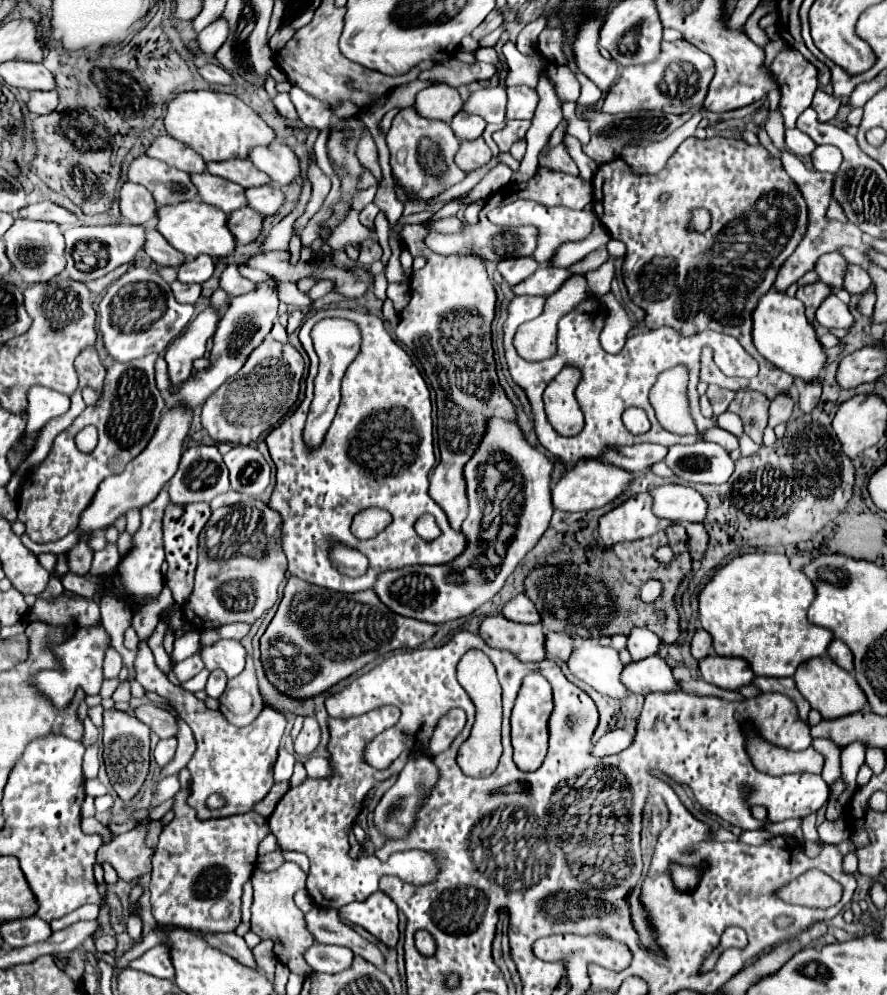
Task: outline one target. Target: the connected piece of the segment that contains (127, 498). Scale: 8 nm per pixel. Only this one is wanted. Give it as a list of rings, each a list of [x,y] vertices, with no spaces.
[[[165,410],[147,448],[139,456],[135,456],[121,474],[115,474],[99,484],[91,504],[87,506],[87,510],[83,510],[83,514],[79,518],[79,526],[77,526],[79,534],[81,534],[79,542],[67,552],[69,572],[79,574],[79,576],[85,576],[89,572],[91,560],[93,560],[93,550],[89,548],[89,540],[95,536],[97,530],[105,530],[107,526],[113,526],[119,516],[125,516],[133,508],[141,510],[143,506],[147,506],[149,502],[155,500],[155,496],[163,490],[163,486],[177,472],[179,458],[181,458],[181,446],[189,432],[189,426],[191,426],[191,410]]]

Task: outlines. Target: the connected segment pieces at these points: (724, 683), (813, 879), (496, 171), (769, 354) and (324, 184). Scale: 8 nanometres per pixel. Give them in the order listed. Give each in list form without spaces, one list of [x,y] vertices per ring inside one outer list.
[[[717,654],[699,660],[699,670],[705,682],[725,690],[739,690],[755,678],[751,666],[743,658],[723,658]]]
[[[809,870],[801,874],[795,882],[779,890],[779,898],[799,906],[829,908],[841,900],[841,884],[819,870]]]
[[[497,164],[477,186],[473,186],[469,192],[465,192],[463,196],[457,196],[453,200],[457,200],[461,206],[467,206],[469,202],[475,202],[479,198],[487,200],[491,194],[495,194],[499,188],[503,188],[505,184],[510,184],[513,171],[507,164]]]
[[[771,288],[763,294],[753,310],[753,344],[763,358],[767,358],[773,366],[781,368],[791,376],[799,376],[803,380],[819,378],[819,372],[825,364],[825,350],[817,340],[813,326],[807,322],[803,314],[803,302],[787,296],[787,292],[779,292]]]
[[[311,162],[311,168],[307,172],[309,182],[311,182],[311,200],[307,202],[305,212],[295,220],[293,224],[293,234],[301,234],[301,230],[307,226],[307,222],[313,218],[313,214],[321,208],[321,204],[325,202],[329,190],[331,190],[331,180],[319,170],[319,166],[315,162]]]

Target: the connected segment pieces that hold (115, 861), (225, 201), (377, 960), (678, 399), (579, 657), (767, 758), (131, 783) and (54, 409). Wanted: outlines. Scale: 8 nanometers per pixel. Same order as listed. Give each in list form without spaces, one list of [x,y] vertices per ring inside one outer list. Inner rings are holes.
[[[150,819],[143,820],[139,827],[119,835],[102,845],[97,851],[97,863],[111,864],[120,879],[131,882],[139,881],[152,869],[155,850],[145,845],[146,826]]]
[[[209,172],[193,174],[191,178],[193,178],[193,182],[199,190],[199,200],[203,200],[205,204],[211,204],[211,206],[223,210],[225,214],[231,214],[233,210],[239,210],[239,208],[247,206],[243,186],[233,184],[225,178],[213,176]]]
[[[315,906],[309,914],[305,914],[305,922],[317,942],[348,947],[355,955],[363,956],[371,964],[381,968],[385,966],[383,952],[375,944],[361,938],[353,928],[343,924],[337,916],[337,910],[323,910]]]
[[[681,364],[665,370],[649,394],[659,424],[675,434],[697,434],[687,397],[688,374]]]
[[[581,640],[575,654],[567,660],[567,666],[577,678],[605,696],[623,700],[629,694],[619,678],[625,668],[619,652],[599,646],[597,640]]]
[[[751,742],[751,760],[763,772],[773,776],[802,772],[821,774],[825,764],[825,758],[811,746],[803,752],[791,752],[779,750],[777,746],[767,746],[767,742]]]
[[[115,708],[103,712],[103,762],[117,796],[127,802],[143,786],[149,774],[149,734],[151,728],[139,722],[131,712],[119,712]]]
[[[31,386],[27,400],[29,400],[27,406],[29,422],[25,432],[35,432],[43,428],[51,418],[57,418],[69,410],[69,396],[43,386]]]

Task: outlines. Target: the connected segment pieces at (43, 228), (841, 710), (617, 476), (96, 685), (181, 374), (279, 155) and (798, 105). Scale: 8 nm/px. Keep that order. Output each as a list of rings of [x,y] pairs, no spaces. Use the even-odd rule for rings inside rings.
[[[17,218],[15,224],[5,232],[3,240],[13,272],[17,272],[27,284],[49,282],[65,268],[65,240],[59,226],[53,222],[35,222]]]
[[[829,656],[811,658],[803,666],[799,666],[799,670],[795,672],[795,684],[799,692],[809,700],[811,708],[817,710],[823,718],[841,718],[841,716],[859,712],[867,706],[867,696],[859,688],[857,680],[849,672],[839,668],[835,662],[831,662]]]
[[[585,460],[585,462],[579,462],[573,470],[565,472],[561,476],[561,480],[553,486],[553,490],[551,490],[553,504],[565,512],[601,508],[601,506],[613,502],[617,496],[621,496],[633,478],[635,478],[633,472],[617,468],[615,464],[607,464],[607,462],[599,462],[599,460]]]
[[[103,626],[97,628],[79,628],[73,638],[69,638],[67,642],[55,646],[55,658],[61,662],[63,670],[61,672],[39,672],[33,678],[33,686],[37,686],[47,698],[51,698],[51,702],[59,708],[67,706],[75,694],[77,688],[83,688],[85,694],[99,694],[101,690],[101,682],[103,682],[103,656],[105,656],[105,648],[111,644],[109,634],[105,632]]]
[[[209,304],[169,346],[169,350],[165,352],[165,360],[173,386],[183,382],[183,378],[187,378],[187,374],[191,374],[193,370],[193,360],[205,354],[205,344],[215,334],[221,316],[223,310],[217,310]]]
[[[273,142],[271,146],[259,146],[251,150],[251,162],[259,166],[259,170],[269,174],[279,186],[291,184],[301,174],[299,158],[287,144],[281,142]]]
[[[785,46],[767,70],[781,92],[779,110],[785,118],[785,126],[793,128],[799,112],[811,106],[813,94],[819,88],[817,68],[799,50]]]

